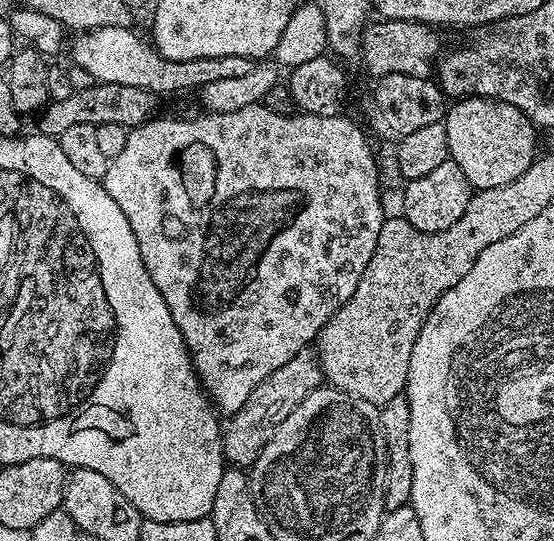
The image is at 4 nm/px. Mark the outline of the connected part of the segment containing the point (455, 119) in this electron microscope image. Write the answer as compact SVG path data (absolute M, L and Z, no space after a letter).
M489 97L459 99L448 108L445 124L449 135L450 160L465 171L465 179L476 190L501 187L501 183L513 183L535 160L536 126L529 118L504 101L492 101Z

